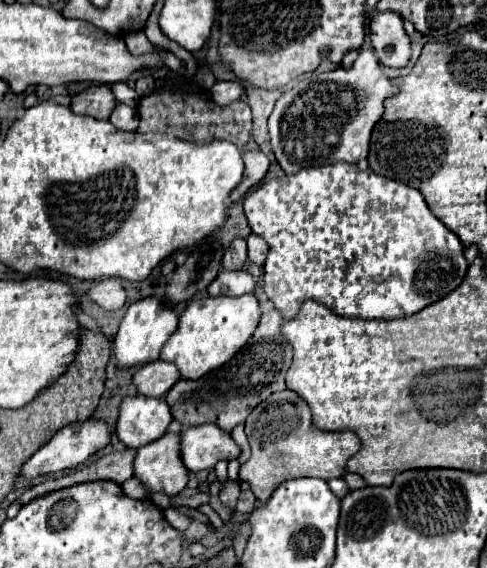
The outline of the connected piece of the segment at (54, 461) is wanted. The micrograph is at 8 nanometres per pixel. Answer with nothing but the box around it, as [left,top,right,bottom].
[20,420,110,478]

